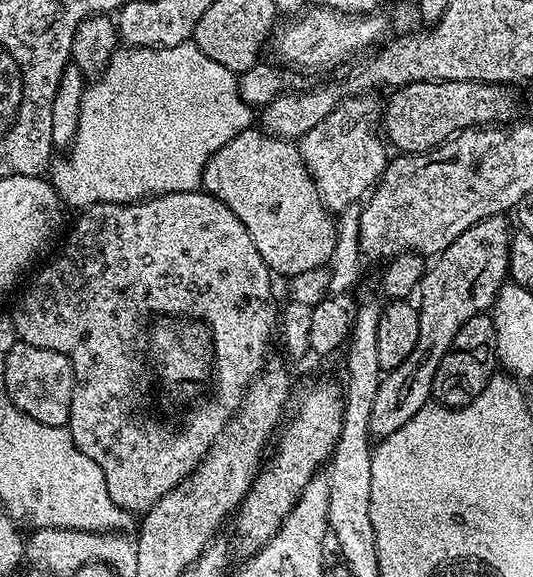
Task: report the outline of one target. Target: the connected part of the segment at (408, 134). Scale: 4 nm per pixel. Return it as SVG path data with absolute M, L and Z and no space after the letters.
M414 81L401 85L382 106L381 129L400 154L425 153L465 129L499 127L510 122L515 97L507 89L506 84L490 81Z

